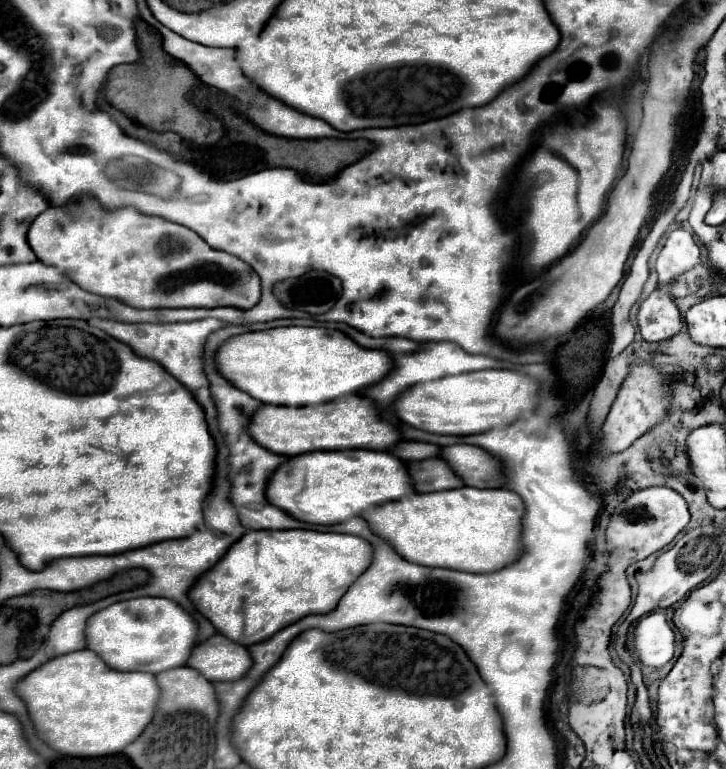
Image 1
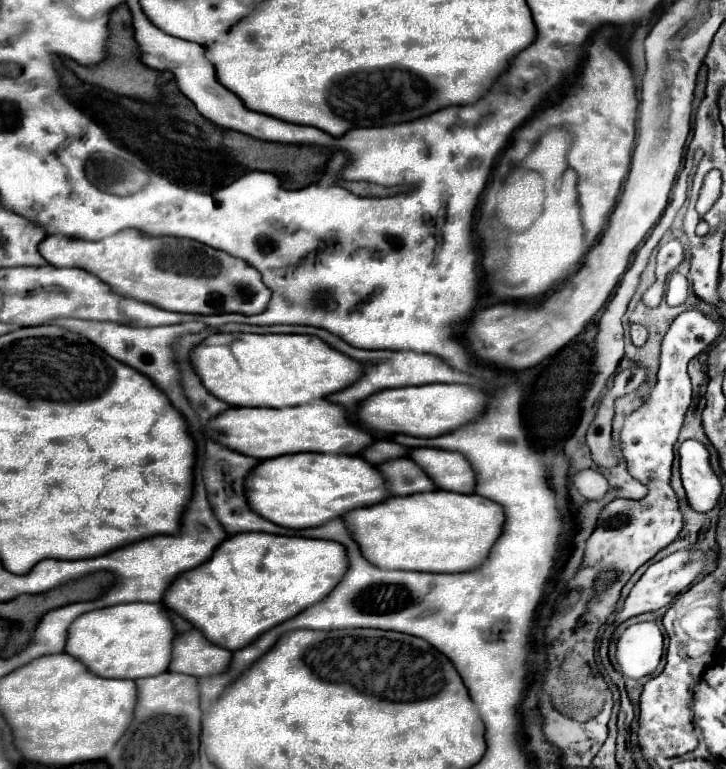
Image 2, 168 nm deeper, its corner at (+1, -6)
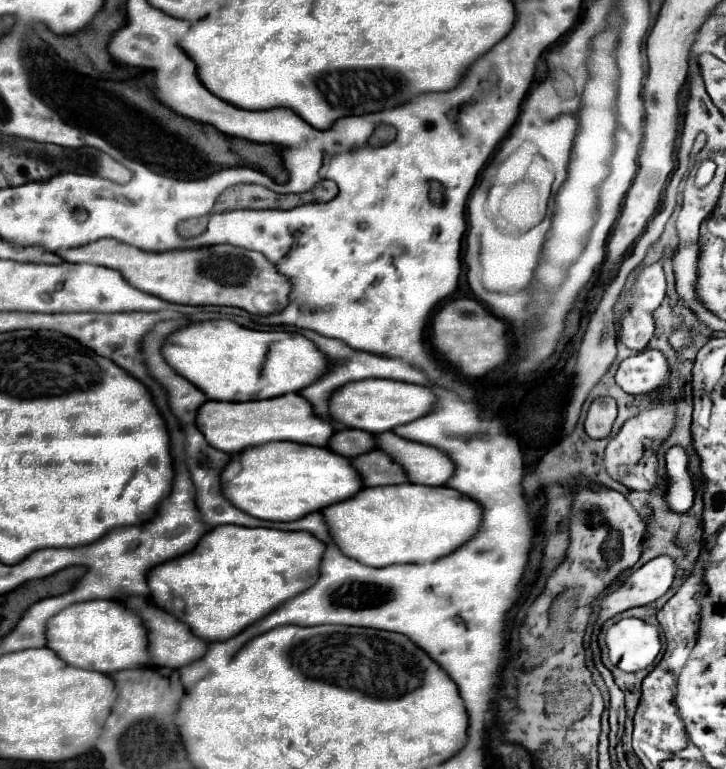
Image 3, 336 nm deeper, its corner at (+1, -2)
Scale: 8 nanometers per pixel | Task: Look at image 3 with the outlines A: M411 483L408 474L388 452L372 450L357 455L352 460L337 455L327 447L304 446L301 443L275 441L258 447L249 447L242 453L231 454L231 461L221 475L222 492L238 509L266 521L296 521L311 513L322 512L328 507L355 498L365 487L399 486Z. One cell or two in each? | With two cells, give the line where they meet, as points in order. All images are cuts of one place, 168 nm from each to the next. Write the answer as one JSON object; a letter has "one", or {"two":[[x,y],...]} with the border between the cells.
{"A":{"two":[[351,460],[351,464],[360,475],[360,480],[365,486]]}}

